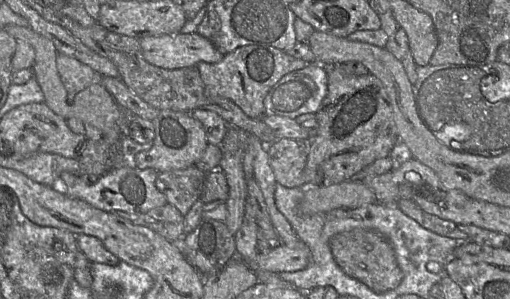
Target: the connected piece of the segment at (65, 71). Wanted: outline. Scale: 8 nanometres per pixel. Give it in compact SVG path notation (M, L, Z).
M58 52L56 64L61 81L68 92L69 104L73 103L76 93L100 81L100 76L90 66L63 53Z

